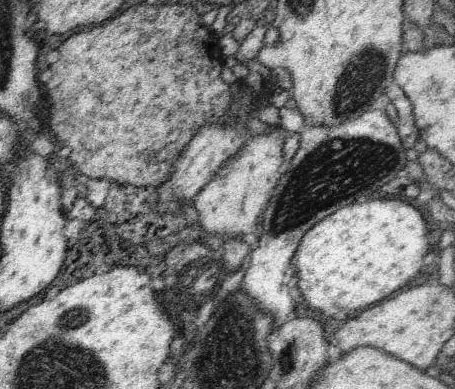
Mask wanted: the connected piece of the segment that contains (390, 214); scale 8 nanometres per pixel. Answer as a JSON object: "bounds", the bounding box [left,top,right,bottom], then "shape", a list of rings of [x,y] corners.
{"bounds":[293,194,433,317],"shape":[[[383,194],[365,203],[353,203],[338,209],[322,219],[314,229],[310,229],[298,245],[294,255],[297,277],[293,291],[296,298],[305,301],[312,311],[324,313],[328,317],[362,311],[374,303],[384,301],[392,293],[398,293],[402,287],[406,288],[423,268],[426,255],[433,249],[433,243],[428,241],[427,225],[422,211],[412,203],[387,199]]]}

